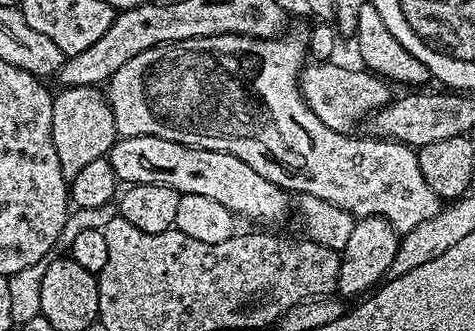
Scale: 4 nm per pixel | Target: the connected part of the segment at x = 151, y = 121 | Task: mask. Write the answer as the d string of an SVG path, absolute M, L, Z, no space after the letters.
M290 30L278 38L250 38L244 34L201 36L197 40L154 46L141 52L141 56L133 56L133 60L117 68L105 86L116 135L164 137L177 144L232 153L286 192L296 190L299 196L320 197L356 219L381 216L393 224L400 236L417 228L421 220L437 216L441 199L425 184L418 153L412 147L378 136L355 138L317 120L299 90L299 76L309 58L308 31Z

